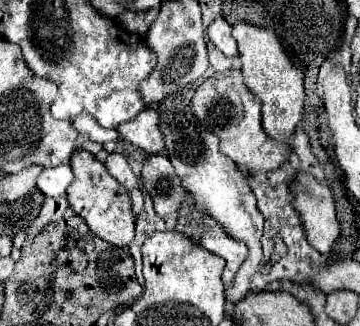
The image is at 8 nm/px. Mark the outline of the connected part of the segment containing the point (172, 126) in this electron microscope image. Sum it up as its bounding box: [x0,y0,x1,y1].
[154,92,264,304]

